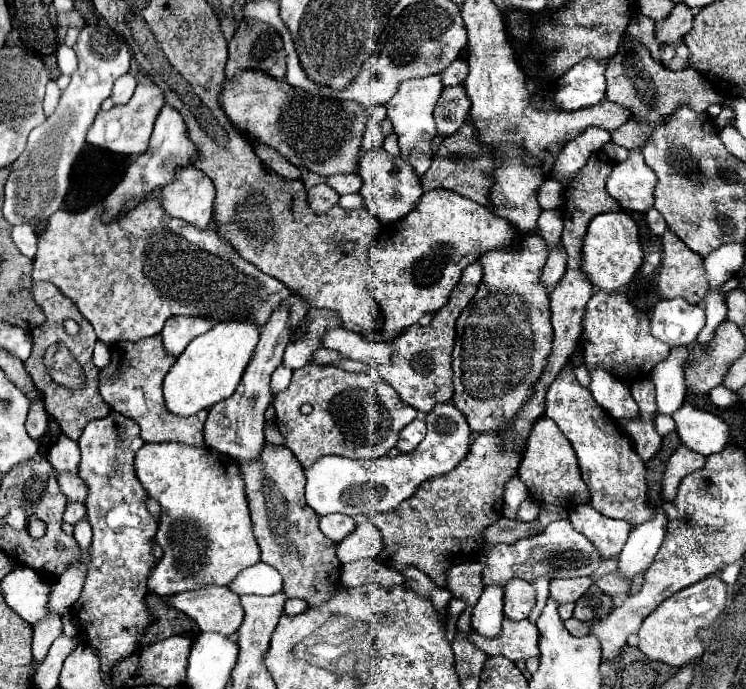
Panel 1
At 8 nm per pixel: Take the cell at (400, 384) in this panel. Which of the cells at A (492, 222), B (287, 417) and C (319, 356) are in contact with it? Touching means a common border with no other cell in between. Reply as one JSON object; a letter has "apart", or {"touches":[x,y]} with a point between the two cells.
{"A":{"touches":[456,286]},"B":{"touches":[393,388]},"C":{"touches":[334,350]}}

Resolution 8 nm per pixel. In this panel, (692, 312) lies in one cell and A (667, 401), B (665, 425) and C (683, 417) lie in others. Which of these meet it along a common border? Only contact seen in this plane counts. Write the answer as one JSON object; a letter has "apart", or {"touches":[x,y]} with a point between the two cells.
{"A":{"touches":[679,346]},"B":"apart","C":"apart"}

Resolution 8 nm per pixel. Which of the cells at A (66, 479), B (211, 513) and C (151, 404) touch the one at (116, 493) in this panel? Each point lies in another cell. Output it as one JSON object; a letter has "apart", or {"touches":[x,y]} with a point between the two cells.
{"A":{"touches":[86,485]},"B":{"touches":[137,475]},"C":{"touches":[133,420]}}

